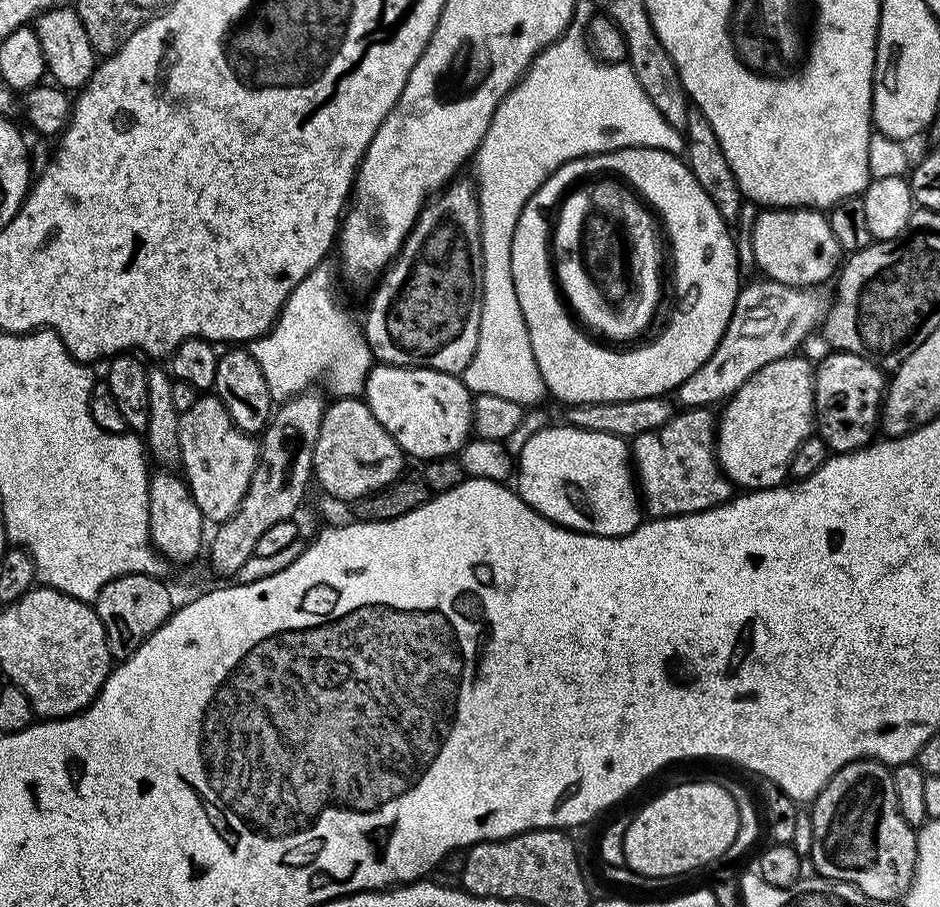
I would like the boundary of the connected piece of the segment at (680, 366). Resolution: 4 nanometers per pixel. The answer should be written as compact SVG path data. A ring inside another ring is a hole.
M619 148L616 152L602 152L591 156L581 156L579 160L570 160L528 199L514 230L514 246L512 247L512 269L514 270L514 290L518 290L518 306L522 306L522 318L526 322L526 330L530 334L530 346L534 350L534 362L538 362L538 370L544 379L544 386L549 397L561 400L564 406L589 404L590 402L622 402L637 400L651 396L664 396L671 393L718 346L722 334L732 317L736 299L742 287L740 280L740 264L736 261L736 244L728 233L729 225L718 214L714 202L706 198L706 190L698 186L698 178L688 168L687 163L677 153L663 152L657 148ZM592 168L620 168L620 172L628 172L656 204L660 204L660 212L668 216L668 228L672 228L672 240L676 240L676 260L680 260L680 316L676 316L676 324L672 324L672 332L656 344L656 348L648 348L648 352L632 352L632 356L608 356L608 352L600 352L600 348L592 348L592 344L584 344L576 332L572 332L572 324L564 320L564 312L560 312L560 304L556 304L556 296L552 296L552 284L548 284L548 268L544 268L544 212L548 212L548 204L556 200L556 192L572 180L572 176L580 176L580 172L592 172Z

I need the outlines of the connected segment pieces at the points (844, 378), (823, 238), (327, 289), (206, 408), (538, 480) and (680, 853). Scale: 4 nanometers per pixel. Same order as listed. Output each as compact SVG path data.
M832 350L828 357L814 364L812 381L816 407L814 432L826 442L829 453L857 452L873 443L886 387L886 376L881 368L858 354Z
M764 208L756 216L752 224L752 256L761 268L763 275L769 280L777 280L788 288L816 288L833 279L842 264L842 250L838 246L838 238L834 238L834 230L830 230L830 222L823 211L815 208Z
M325 262L325 263L319 264L317 268L315 268L314 270L310 270L310 274L306 274L306 278L302 278L302 282L298 282L298 286L294 286L294 290L290 290L290 294L286 298L286 302L282 306L282 310L280 311L279 316L276 317L272 325L271 332L265 332L263 336L260 336L258 339L254 341L251 341L250 350L254 354L254 362L258 362L258 366L262 366L262 375L264 375L264 377L266 378L266 386L270 390L270 394L272 395L273 401L283 402L285 400L288 400L292 396L298 396L302 392L309 391L309 389L311 389L313 386L316 386L316 383L318 383L319 380L324 380L325 386L328 387L329 390L333 392L331 395L336 398L356 398L356 397L359 397L361 393L363 393L364 391L364 383L366 382L366 378L368 377L368 372L370 371L370 369L372 369L372 365L374 363L374 357L372 355L372 351L370 350L370 346L368 345L368 339L364 337L363 327L361 327L361 325L357 323L357 321L355 324L355 322L352 321L351 318L348 317L346 313L340 312L339 306L336 305L336 276L337 276L337 273L334 271L334 268L333 268L334 273L332 273L332 268L330 264L331 263Z
M202 394L190 410L180 413L180 462L182 475L188 481L190 494L204 516L213 525L230 518L242 502L250 486L250 478L260 457L257 441L232 425L226 406L214 394Z
M549 426L534 434L518 455L520 473L515 487L518 495L538 514L574 532L589 532L591 536L625 536L642 523L642 504L638 499L638 484L630 459L630 444L623 436L598 434L571 426Z
M723 783L680 784L656 796L636 817L628 820L624 835L624 863L627 871L640 876L680 876L703 864L712 864L719 856L728 856L734 838L738 838L738 806Z

